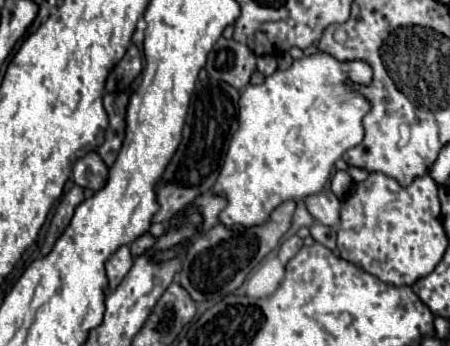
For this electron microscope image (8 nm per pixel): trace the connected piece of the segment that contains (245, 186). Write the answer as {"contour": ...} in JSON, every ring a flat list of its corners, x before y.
{"contour":[[322,51,294,59,288,69,276,69,260,85,248,85,240,95,240,127,230,141,226,163,212,187,216,195,224,195,228,199,226,209,220,213,220,223,244,227,260,225,282,201,320,193,334,163,344,155,344,151,356,147,364,137,362,117,370,111,370,101,354,89,354,85,370,83,372,67,366,61,340,61]]}

